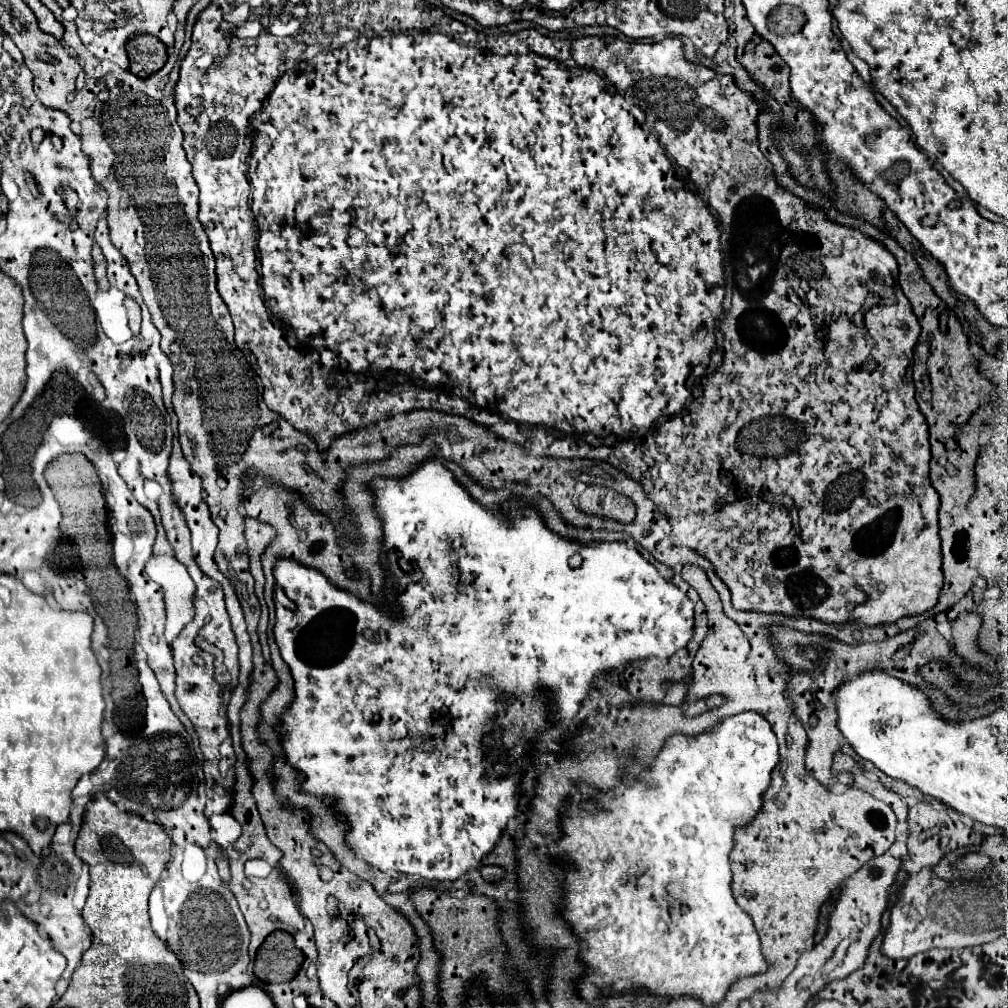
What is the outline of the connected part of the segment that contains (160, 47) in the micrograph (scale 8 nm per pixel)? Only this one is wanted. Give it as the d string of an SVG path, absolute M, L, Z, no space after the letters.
M138 34L128 42L128 58L130 58L130 70L146 78L154 72L158 72L166 62L166 46L150 36L150 34Z

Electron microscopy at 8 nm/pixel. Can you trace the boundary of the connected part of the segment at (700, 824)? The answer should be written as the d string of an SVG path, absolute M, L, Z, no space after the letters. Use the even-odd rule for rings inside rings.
M742 712L742 714L736 714L732 718L726 718L722 724L718 724L708 734L702 734L698 738L672 736L664 744L664 748L660 750L656 762L652 764L652 772L642 770L640 766L634 766L630 770L628 778L646 778L648 784L634 784L632 788L624 788L624 786L614 788L612 792L608 792L600 798L602 806L594 806L590 802L580 804L578 812L572 812L564 818L564 822L562 822L564 836L562 836L560 844L550 844L550 854L552 856L566 856L566 860L572 864L572 872L566 876L566 882L564 882L564 888L566 888L564 918L572 924L576 934L582 940L586 940L586 944L588 944L588 948L582 950L582 954L580 954L580 958L588 964L588 970L584 976L586 982L578 984L578 990L584 998L590 996L590 984L594 984L598 990L606 988L606 986L614 986L616 990L626 988L626 986L628 988L630 986L644 986L654 994L666 994L666 996L692 994L692 996L698 996L706 1006L712 1006L724 998L728 986L734 984L738 978L766 970L766 962L764 962L764 956L760 952L760 938L756 934L756 928L752 926L752 920L748 918L748 914L742 912L742 908L732 898L732 890L730 890L732 872L730 872L730 864L728 864L728 854L732 850L734 828L750 822L756 816L758 808L762 806L760 796L768 788L770 772L774 770L776 764L778 764L778 742L776 742L776 736L774 736L770 724L760 714ZM656 898L668 898L670 900L668 902L670 922L664 922L660 918L662 908L658 906Z

